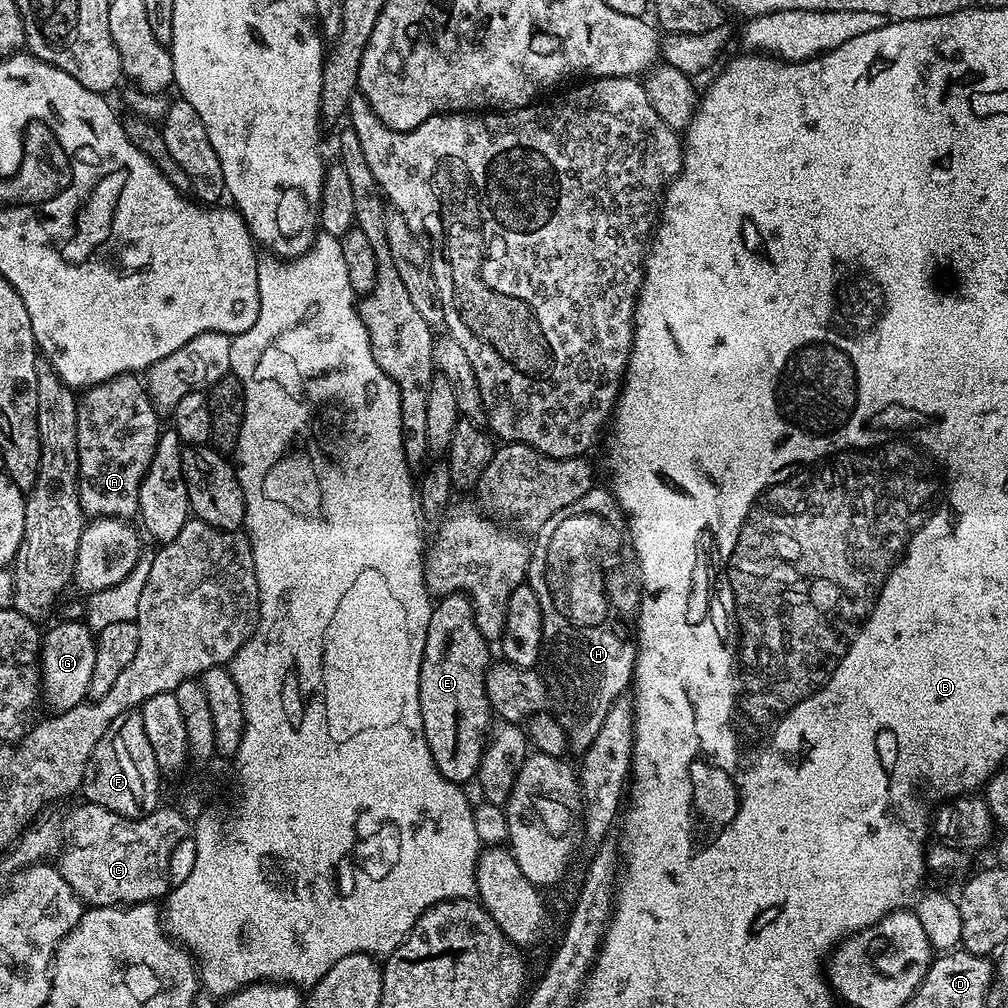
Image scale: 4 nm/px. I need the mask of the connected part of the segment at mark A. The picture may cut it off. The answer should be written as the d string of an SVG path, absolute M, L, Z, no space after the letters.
M136 374L95 384L78 401L79 502L83 512L90 518L133 517L139 511L142 478L154 458L162 431L158 409Z

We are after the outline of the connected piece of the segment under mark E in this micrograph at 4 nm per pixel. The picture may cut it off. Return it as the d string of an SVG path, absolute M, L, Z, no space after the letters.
M453 594L451 596L442 596L435 601L432 613L430 614L430 626L426 626L426 646L422 654L422 666L420 667L420 709L422 710L422 726L426 734L426 746L430 746L430 754L434 758L434 766L438 766L438 770L442 774L442 778L446 778L450 782L461 786L467 785L467 780L471 781L475 777L476 771L480 769L480 759L484 753L486 737L490 731L490 725L494 720L492 707L488 704L488 695L486 694L486 674L490 667L490 659L488 660L489 641L482 638L482 634L478 630L478 622L474 618L474 610L472 602L463 594Z

